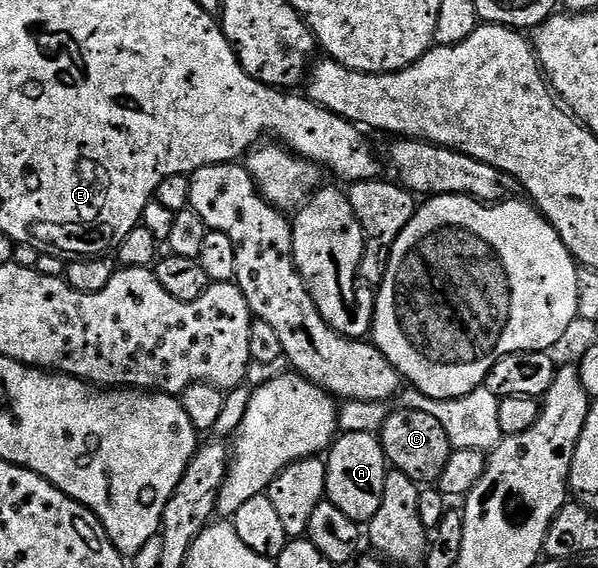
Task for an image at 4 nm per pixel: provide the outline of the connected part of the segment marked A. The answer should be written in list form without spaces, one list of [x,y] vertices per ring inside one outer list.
[[[364,432],[343,433],[331,445],[326,464],[326,498],[344,512],[344,516],[359,524],[369,523],[380,508],[384,496],[384,480],[388,463],[378,434]]]

